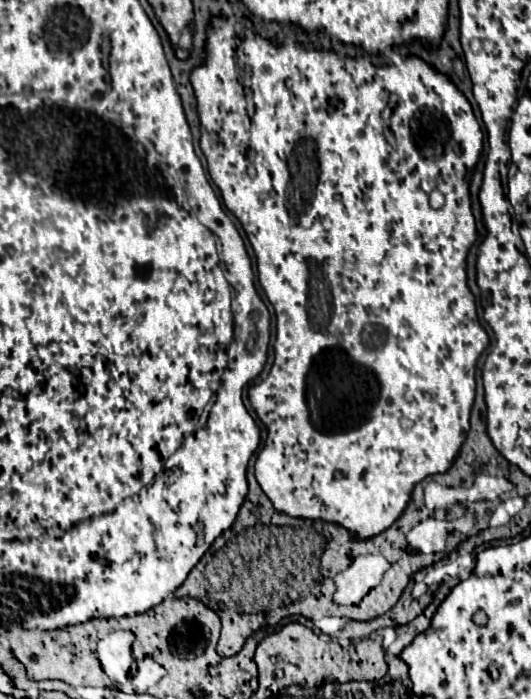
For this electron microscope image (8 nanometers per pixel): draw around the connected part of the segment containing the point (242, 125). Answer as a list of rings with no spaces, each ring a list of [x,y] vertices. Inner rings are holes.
[[[238,17],[212,19],[210,35],[206,39],[206,63],[192,71],[190,81],[198,99],[198,113],[202,123],[200,147],[206,155],[210,177],[218,185],[228,211],[232,211],[242,223],[246,237],[256,253],[260,285],[276,309],[274,367],[264,381],[248,389],[254,411],[268,427],[266,445],[256,457],[256,479],[278,511],[292,517],[334,521],[344,525],[356,537],[368,539],[388,529],[402,515],[416,483],[420,483],[426,475],[442,473],[452,465],[468,433],[468,417],[476,393],[476,359],[488,345],[488,335],[480,327],[476,317],[474,295],[466,285],[466,255],[478,237],[470,209],[468,179],[482,153],[482,129],[472,113],[468,99],[456,89],[456,85],[418,57],[406,57],[406,61],[398,65],[374,67],[370,61],[348,59],[330,51],[308,51],[298,45],[274,47],[270,41],[258,37],[256,33],[240,35],[240,21],[242,19]],[[244,67],[252,69],[250,77],[242,75]],[[392,95],[396,95],[398,101],[392,107],[390,121],[386,123],[382,119],[382,111],[390,105]],[[386,125],[396,137],[396,147],[390,145],[384,135]],[[248,149],[254,149],[254,161],[248,159]],[[250,165],[256,167],[254,179],[248,177]],[[434,189],[438,189],[446,197],[444,207],[440,209],[432,209],[428,205],[428,195]]]

